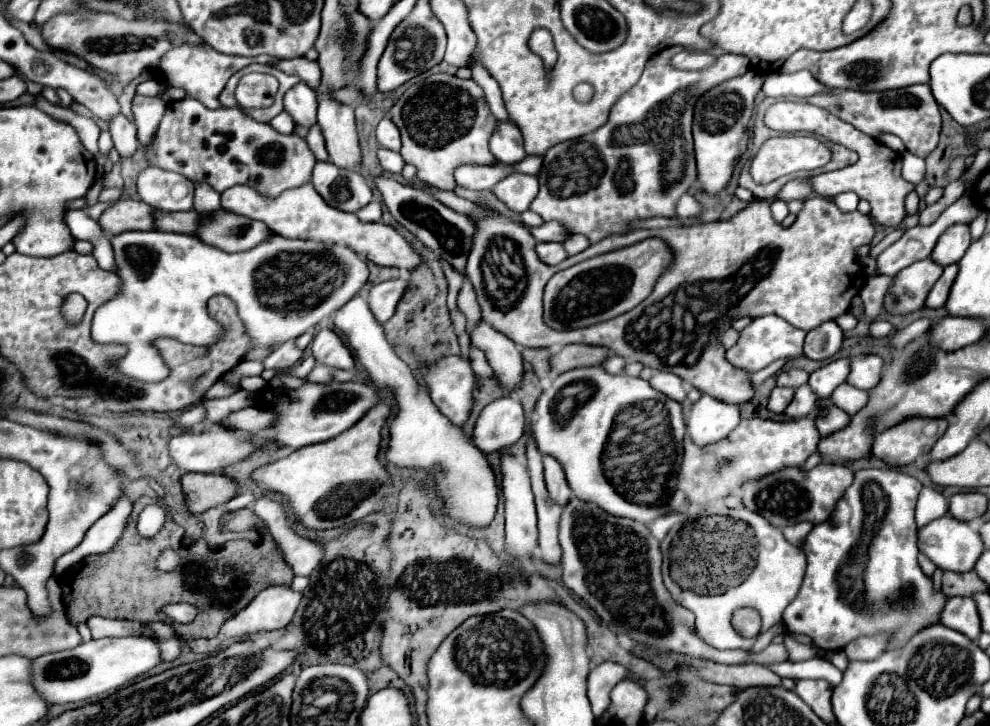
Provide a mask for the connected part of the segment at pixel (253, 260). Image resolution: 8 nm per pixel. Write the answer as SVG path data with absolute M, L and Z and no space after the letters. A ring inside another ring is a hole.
M124 231L112 237L116 275L120 277L120 295L100 305L92 319L92 341L96 343L120 343L128 347L124 359L118 361L118 371L140 381L164 381L170 370L164 363L158 347L154 345L160 337L170 337L190 345L210 345L220 337L220 325L216 325L206 311L210 295L226 295L236 303L238 315L250 335L250 353L244 355L246 361L264 361L276 347L288 339L296 339L306 333L322 319L338 311L356 295L368 281L368 267L358 255L344 245L326 247L320 241L310 239L286 239L280 235L270 235L264 243L242 251L224 253L196 239L194 235L164 233L164 231ZM268 295L280 295L280 303L272 303Z

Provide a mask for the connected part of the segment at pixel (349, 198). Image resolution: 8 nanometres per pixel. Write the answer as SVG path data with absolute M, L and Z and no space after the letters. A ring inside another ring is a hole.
M316 163L312 185L330 207L340 211L356 213L372 201L372 189L360 173L340 169L332 163Z

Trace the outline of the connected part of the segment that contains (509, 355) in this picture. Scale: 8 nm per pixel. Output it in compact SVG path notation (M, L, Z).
M480 323L470 333L470 343L484 351L488 365L494 371L494 379L502 389L508 393L514 393L522 387L524 381L524 363L522 355L516 349L516 345L496 329L492 329L488 323Z

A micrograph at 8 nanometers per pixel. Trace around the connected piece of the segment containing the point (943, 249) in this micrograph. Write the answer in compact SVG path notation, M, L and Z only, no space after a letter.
M954 225L938 239L930 257L936 259L936 263L940 263L942 267L948 267L952 263L958 263L964 257L970 243L972 243L970 241L970 227L968 225Z

